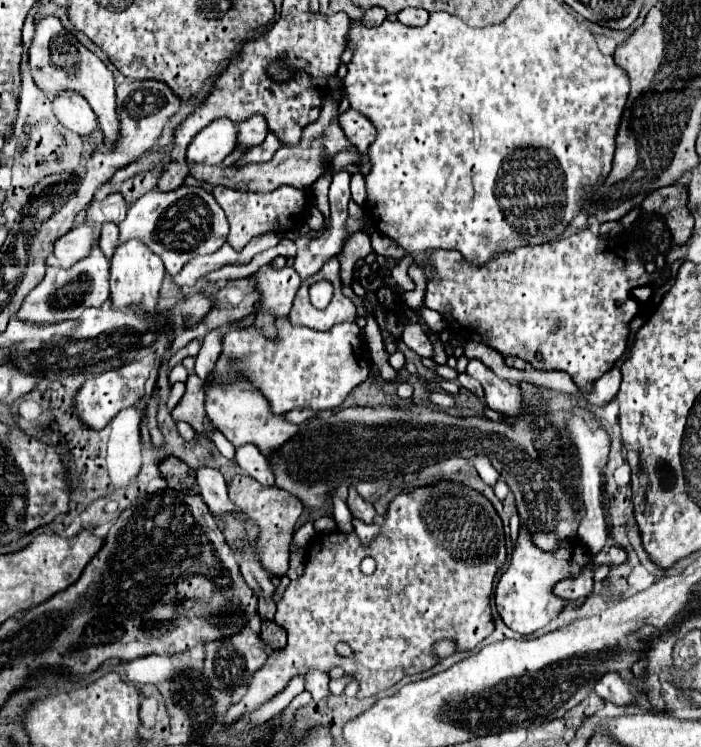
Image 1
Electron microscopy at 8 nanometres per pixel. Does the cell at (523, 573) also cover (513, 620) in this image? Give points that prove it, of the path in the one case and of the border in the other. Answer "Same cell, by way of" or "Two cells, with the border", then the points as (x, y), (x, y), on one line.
Same cell, by way of (514, 620)

